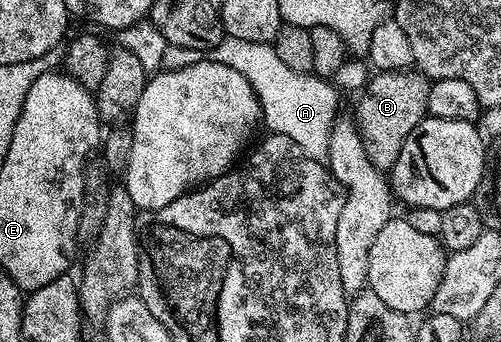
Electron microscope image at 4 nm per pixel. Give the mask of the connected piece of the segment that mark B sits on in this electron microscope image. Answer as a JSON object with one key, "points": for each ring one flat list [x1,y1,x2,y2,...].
{"points":[[383,70,374,73,360,91,355,125,367,152,367,160,382,172,392,171,399,152,411,132,427,116,429,82,420,72]]}

